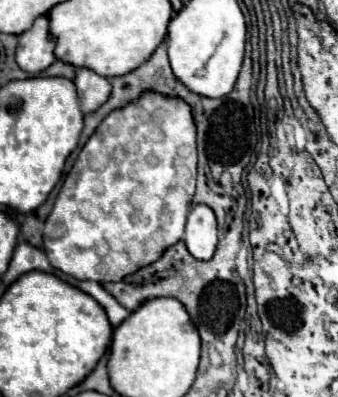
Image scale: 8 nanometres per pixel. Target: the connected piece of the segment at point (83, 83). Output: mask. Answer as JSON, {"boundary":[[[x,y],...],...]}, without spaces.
{"boundary":[[[80,68],[76,70],[76,78],[74,84],[78,88],[78,98],[80,98],[80,110],[84,114],[96,112],[108,98],[112,92],[112,86],[106,78],[98,76],[92,70]]]}

